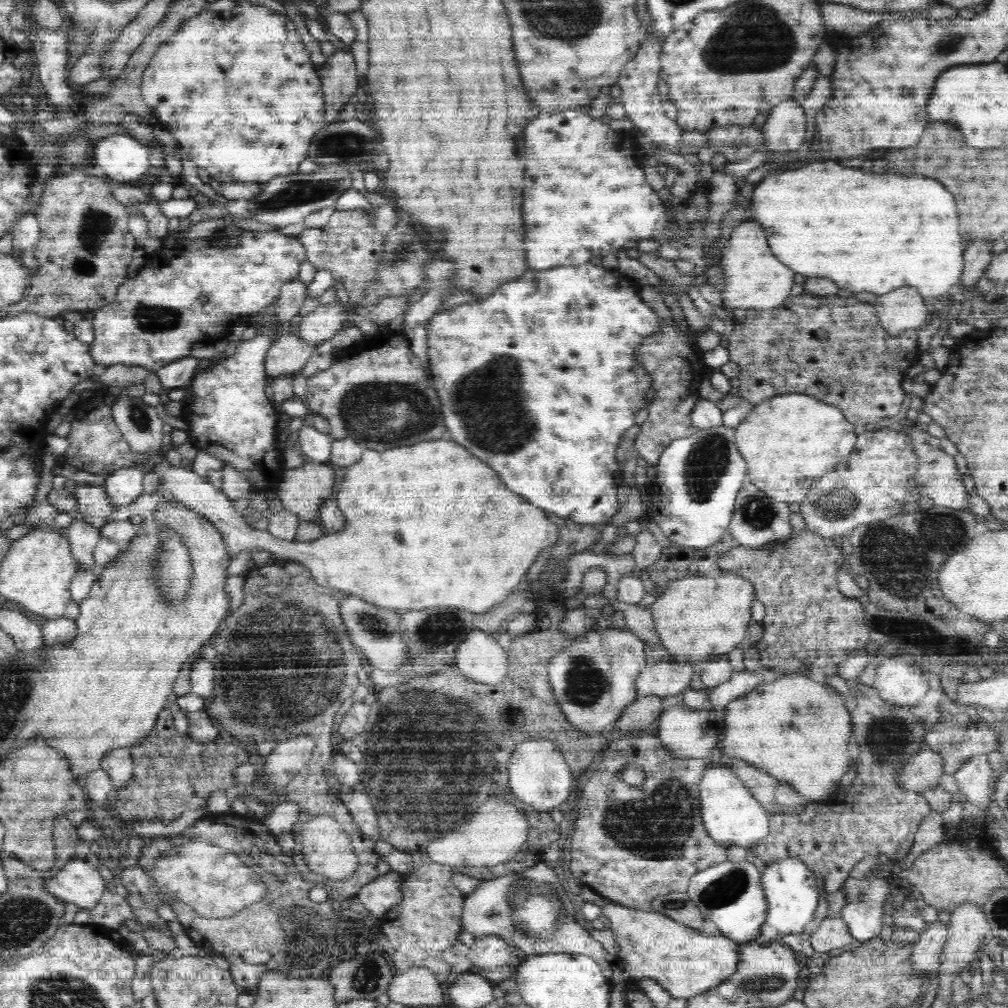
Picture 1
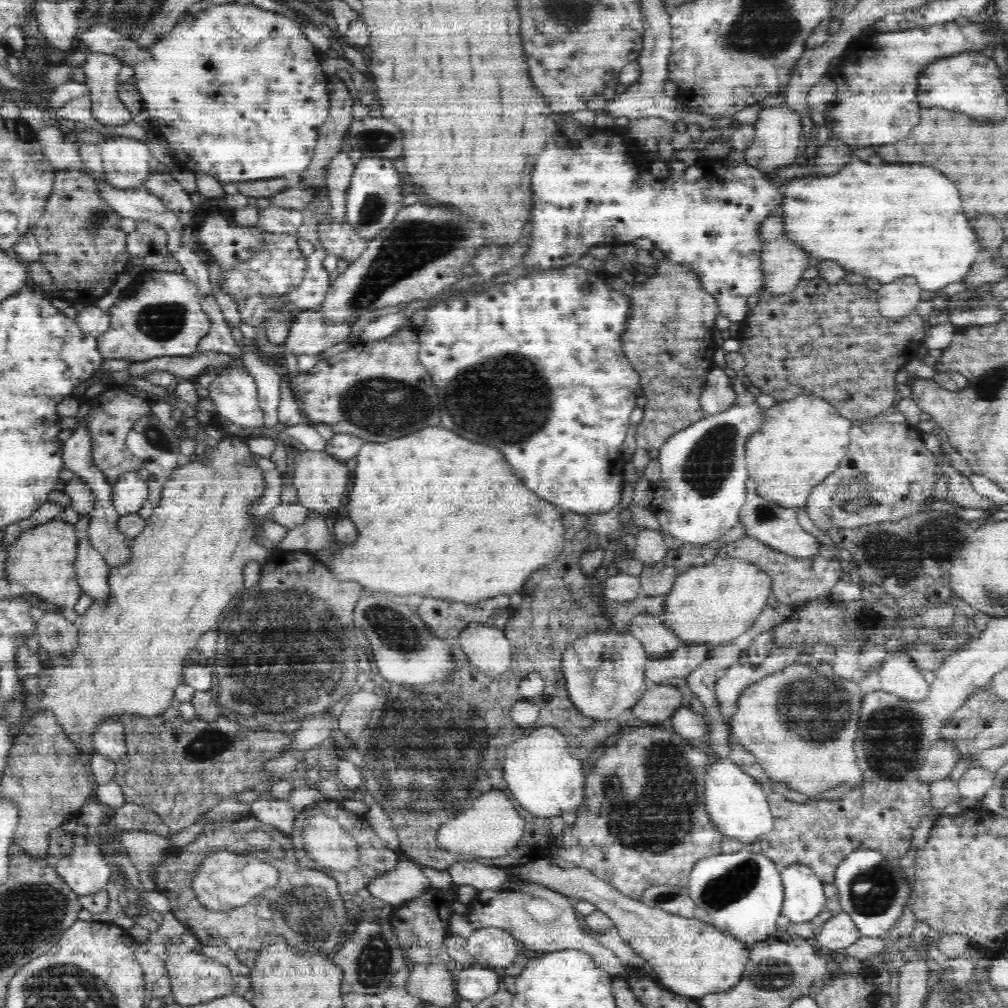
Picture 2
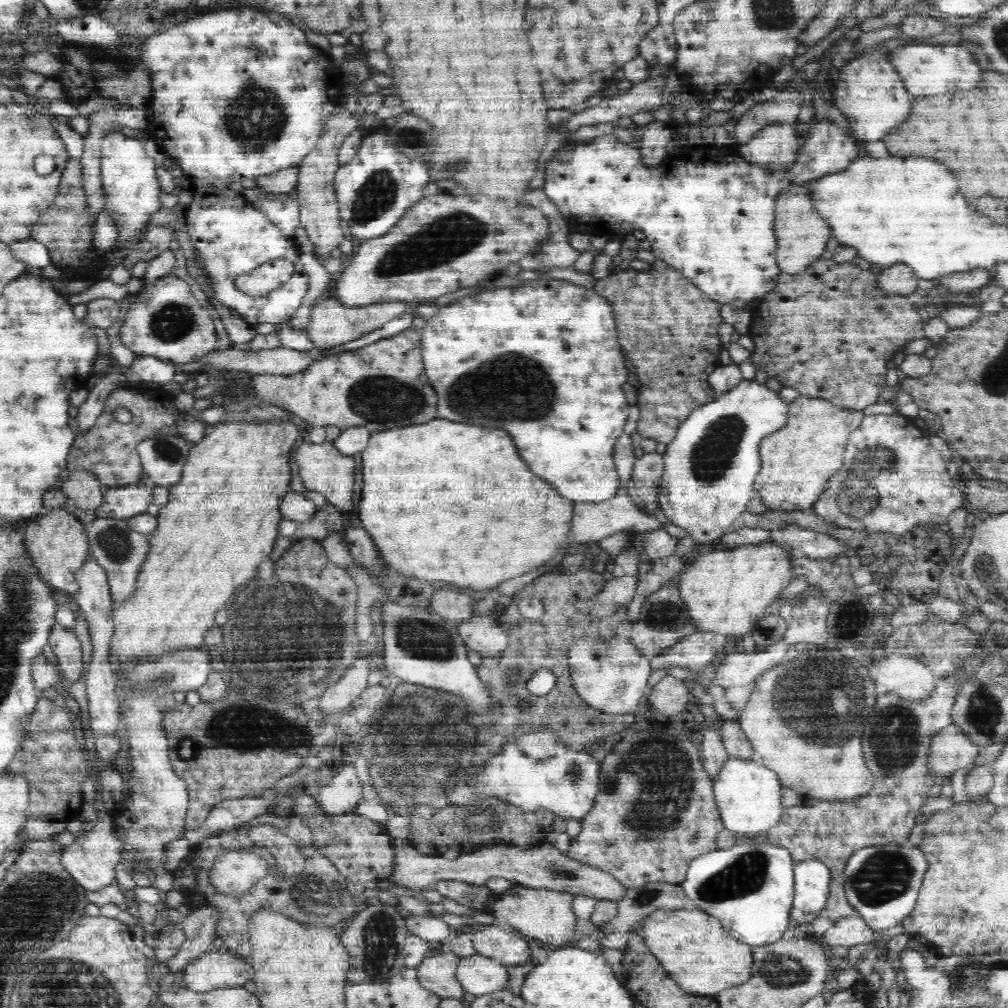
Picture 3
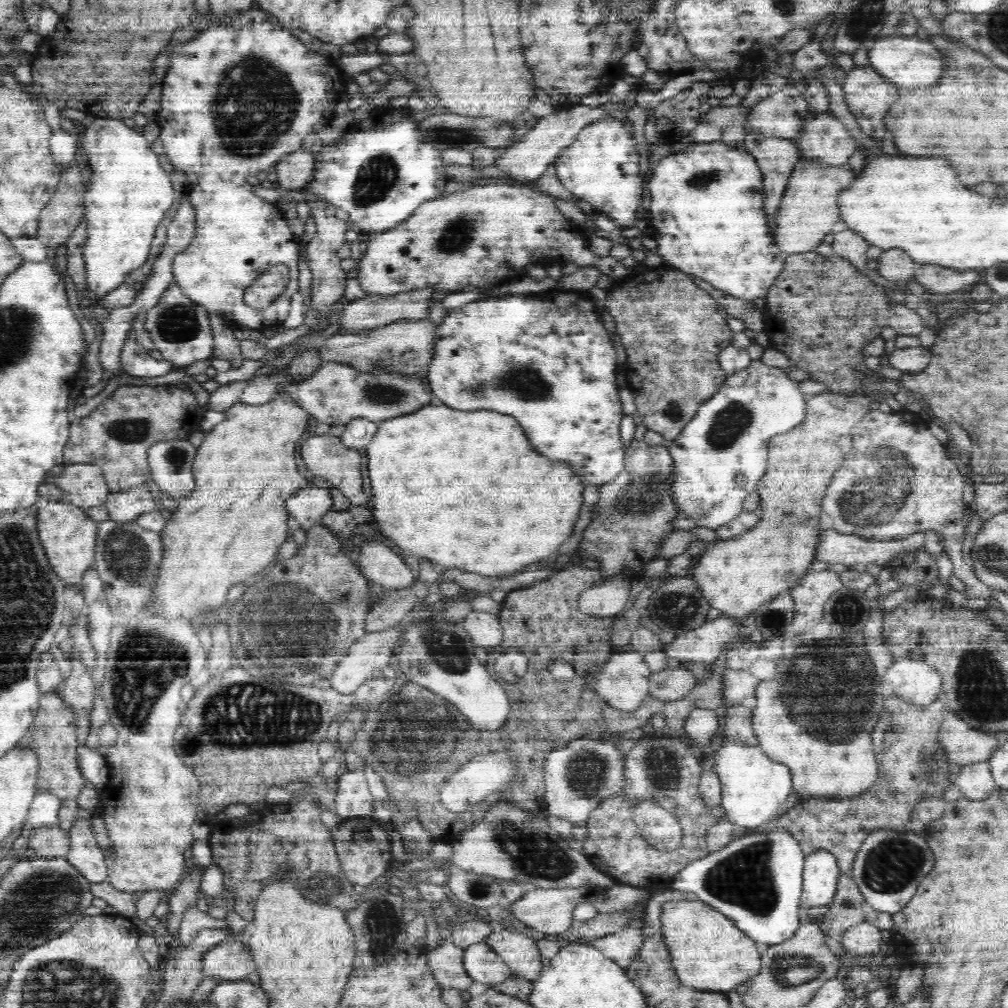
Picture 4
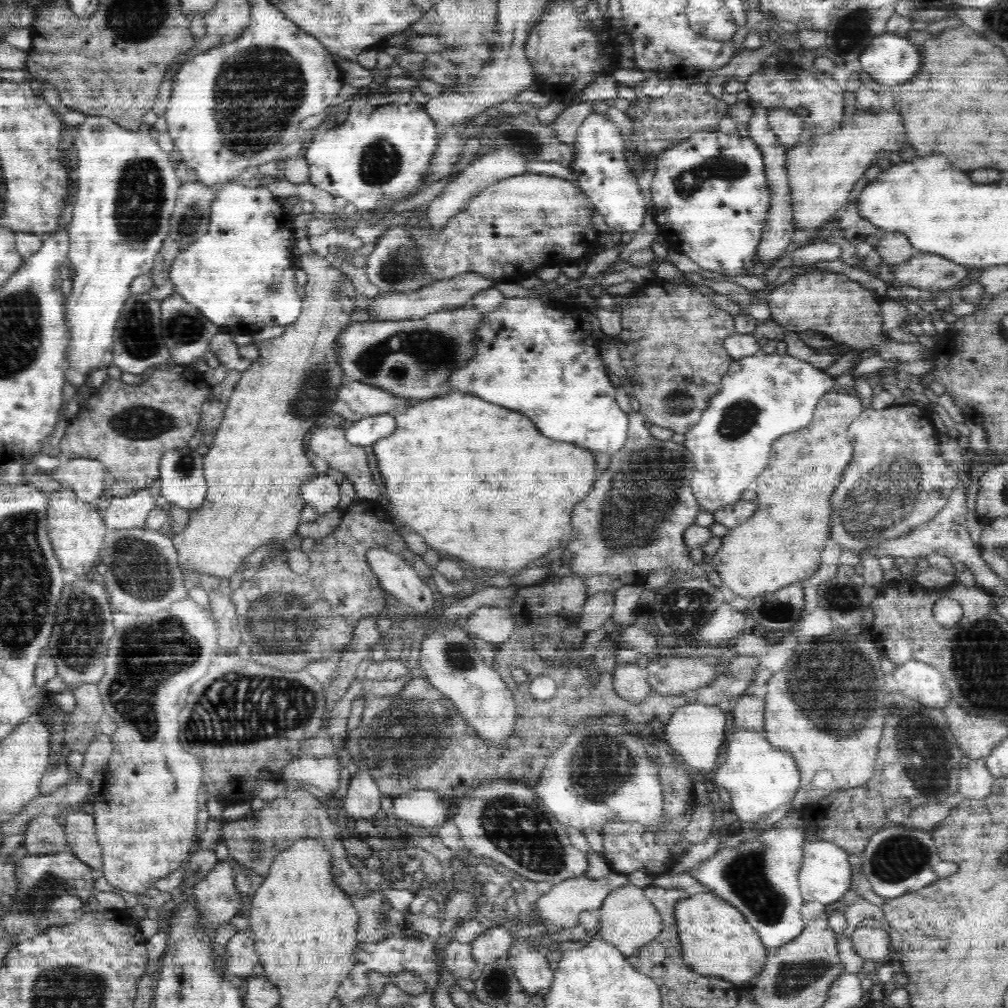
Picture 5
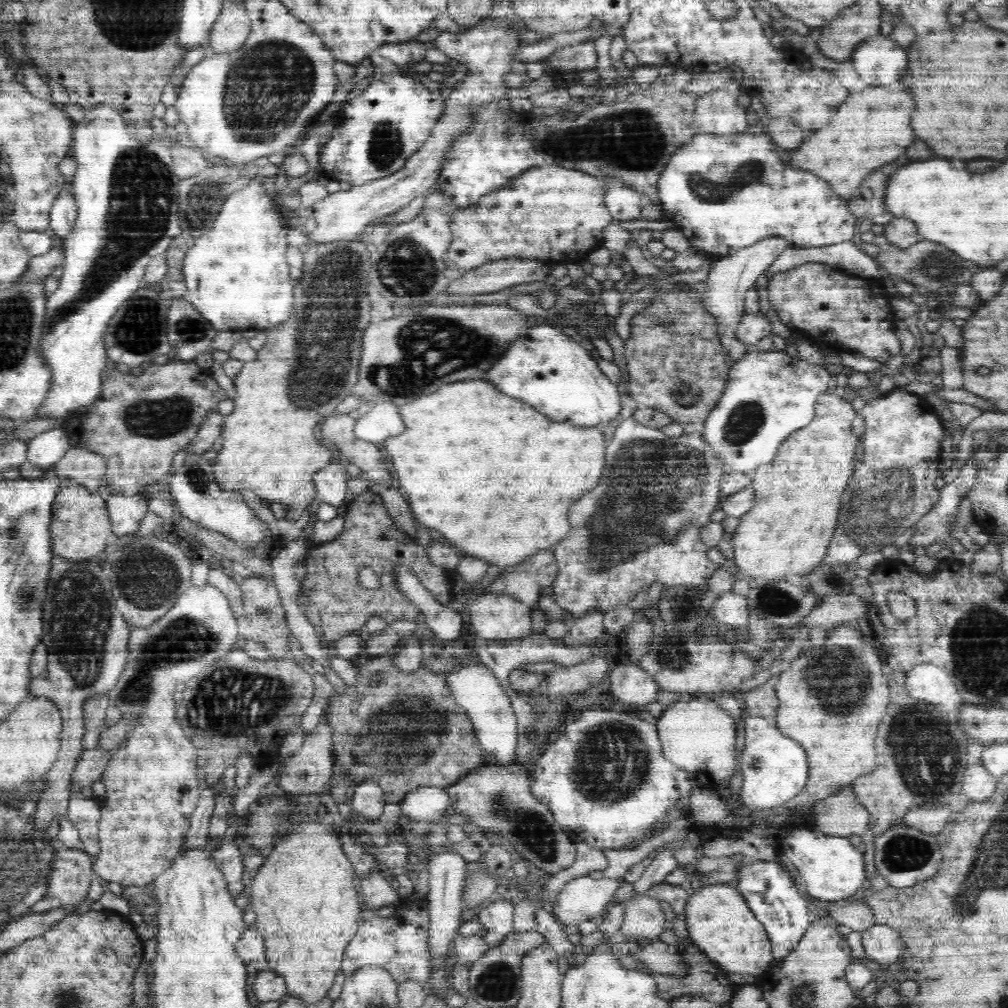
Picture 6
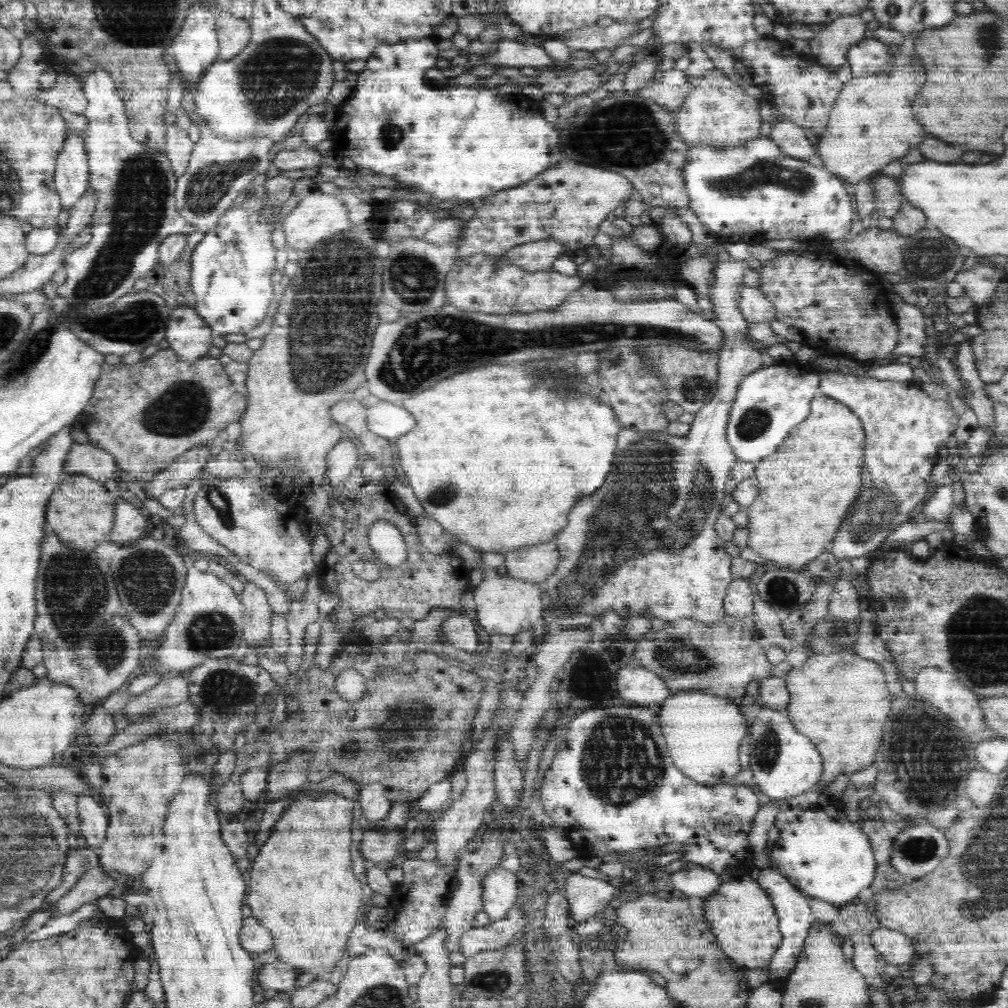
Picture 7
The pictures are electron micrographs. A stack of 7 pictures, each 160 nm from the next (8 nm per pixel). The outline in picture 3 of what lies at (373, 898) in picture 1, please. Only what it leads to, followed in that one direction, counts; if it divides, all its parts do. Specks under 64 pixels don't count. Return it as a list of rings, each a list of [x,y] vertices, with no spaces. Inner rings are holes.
[[[394,840],[395,865],[392,874],[386,879],[404,888],[407,893],[419,896],[431,889],[439,880],[452,879],[482,886],[492,877],[505,878],[514,884],[533,889],[546,889],[558,892],[568,892],[573,895],[589,895],[600,900],[615,900],[620,902],[627,891],[611,874],[599,868],[581,863],[574,858],[568,858],[564,852],[558,851],[547,841],[538,843],[536,848],[522,850],[515,846],[494,844],[484,846],[474,852],[460,852],[456,860],[446,860],[443,856],[424,856],[413,845],[398,844]],[[658,909],[636,926],[644,944],[661,962],[672,980],[688,994],[715,995],[746,982],[754,968],[754,946],[736,940],[724,931],[720,921],[707,911],[697,909]]]

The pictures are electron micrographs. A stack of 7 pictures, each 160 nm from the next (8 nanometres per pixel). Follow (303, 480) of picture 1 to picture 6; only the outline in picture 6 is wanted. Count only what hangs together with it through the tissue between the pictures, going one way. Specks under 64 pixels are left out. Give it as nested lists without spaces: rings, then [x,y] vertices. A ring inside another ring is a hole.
[[[331,414],[320,425],[319,432],[321,433],[322,441],[328,441],[334,449],[338,449],[338,453],[345,461],[355,464],[361,470],[361,476],[374,484],[381,484],[384,486],[391,486],[392,472],[388,471],[388,464],[384,460],[386,458],[382,455],[382,450],[376,447],[375,443],[369,441],[362,441],[356,439],[355,436],[355,422],[350,415]]]

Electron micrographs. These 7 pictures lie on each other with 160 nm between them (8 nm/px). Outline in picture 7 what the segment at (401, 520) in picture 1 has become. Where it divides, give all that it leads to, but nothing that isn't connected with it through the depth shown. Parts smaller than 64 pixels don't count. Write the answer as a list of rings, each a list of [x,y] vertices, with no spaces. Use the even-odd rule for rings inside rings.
[[[520,364],[516,368],[510,366],[488,366],[488,368],[476,368],[468,370],[464,374],[456,374],[452,378],[446,378],[438,382],[432,390],[424,390],[412,398],[404,399],[403,407],[413,414],[416,419],[415,427],[406,434],[392,440],[398,448],[398,458],[408,485],[412,487],[420,504],[430,518],[438,521],[447,531],[459,538],[460,542],[469,544],[472,548],[482,552],[497,552],[506,554],[510,550],[530,544],[544,544],[550,542],[566,526],[568,510],[580,500],[582,496],[588,496],[590,492],[596,492],[604,484],[604,476],[608,476],[612,468],[612,461],[615,460],[616,438],[618,438],[618,418],[614,418],[613,408],[600,404],[598,400],[590,398],[588,394],[578,400],[562,400],[560,396],[554,396],[546,384],[540,382],[542,374],[534,370],[534,364]]]

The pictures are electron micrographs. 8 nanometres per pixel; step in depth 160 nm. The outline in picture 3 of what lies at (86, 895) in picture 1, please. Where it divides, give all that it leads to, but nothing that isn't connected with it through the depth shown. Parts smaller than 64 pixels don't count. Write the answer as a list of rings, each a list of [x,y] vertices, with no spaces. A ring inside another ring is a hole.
[[[105,804],[102,808],[104,810],[100,812],[100,818],[94,830],[74,840],[70,846],[63,849],[61,854],[61,865],[71,875],[71,878],[82,888],[92,892],[116,882],[116,866],[120,862],[120,853],[123,850],[120,839],[116,839],[112,832],[114,824],[112,815],[107,811]]]

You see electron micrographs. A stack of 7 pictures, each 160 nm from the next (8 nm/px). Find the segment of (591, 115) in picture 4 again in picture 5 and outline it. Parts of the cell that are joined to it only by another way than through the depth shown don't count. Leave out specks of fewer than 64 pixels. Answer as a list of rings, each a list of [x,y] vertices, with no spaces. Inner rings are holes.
[[[506,148],[482,155],[480,160],[474,160],[458,178],[448,181],[442,193],[429,203],[425,218],[428,223],[430,223],[428,224],[429,230],[434,230],[435,232],[442,230],[444,225],[448,223],[448,220],[452,218],[452,215],[455,215],[458,211],[464,210],[482,190],[492,185],[493,182],[512,176],[527,174],[527,164],[528,160],[524,155],[513,150],[506,150]]]

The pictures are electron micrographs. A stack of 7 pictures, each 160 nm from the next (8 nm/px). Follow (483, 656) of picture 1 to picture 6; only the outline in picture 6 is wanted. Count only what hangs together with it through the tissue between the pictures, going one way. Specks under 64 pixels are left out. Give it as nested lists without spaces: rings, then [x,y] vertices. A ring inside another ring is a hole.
[[[481,594],[469,607],[472,630],[487,640],[522,639],[532,631],[532,609],[510,594]]]

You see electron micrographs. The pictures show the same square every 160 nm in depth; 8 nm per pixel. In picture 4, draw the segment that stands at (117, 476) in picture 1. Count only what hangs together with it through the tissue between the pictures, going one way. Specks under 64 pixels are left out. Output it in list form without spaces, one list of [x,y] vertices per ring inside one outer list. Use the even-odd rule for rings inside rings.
[[[146,484],[122,492],[109,493],[105,506],[109,512],[109,520],[114,523],[134,522],[141,514],[158,511],[156,501]]]

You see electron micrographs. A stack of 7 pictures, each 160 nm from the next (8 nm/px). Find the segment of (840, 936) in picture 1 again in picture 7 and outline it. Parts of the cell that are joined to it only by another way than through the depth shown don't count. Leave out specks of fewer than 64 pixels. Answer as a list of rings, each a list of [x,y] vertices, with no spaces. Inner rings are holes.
[[[882,927],[874,930],[871,941],[887,964],[899,965],[916,960],[914,942],[906,934]]]

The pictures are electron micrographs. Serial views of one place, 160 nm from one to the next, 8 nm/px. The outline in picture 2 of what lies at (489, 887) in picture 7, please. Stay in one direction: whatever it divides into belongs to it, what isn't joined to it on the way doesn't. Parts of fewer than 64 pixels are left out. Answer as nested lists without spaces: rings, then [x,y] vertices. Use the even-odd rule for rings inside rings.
[[[477,963],[469,967],[465,964],[456,971],[455,975],[458,998],[469,1000],[474,1005],[492,996],[502,987],[502,974],[499,970],[480,966]]]

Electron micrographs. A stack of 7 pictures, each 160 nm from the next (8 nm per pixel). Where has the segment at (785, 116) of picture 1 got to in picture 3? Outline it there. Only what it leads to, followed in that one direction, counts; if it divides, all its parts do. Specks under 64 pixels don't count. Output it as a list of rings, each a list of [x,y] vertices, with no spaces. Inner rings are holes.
[[[772,123],[756,132],[747,143],[737,145],[737,149],[748,163],[757,164],[767,170],[788,170],[799,158],[801,142],[796,136],[796,129],[792,125]]]

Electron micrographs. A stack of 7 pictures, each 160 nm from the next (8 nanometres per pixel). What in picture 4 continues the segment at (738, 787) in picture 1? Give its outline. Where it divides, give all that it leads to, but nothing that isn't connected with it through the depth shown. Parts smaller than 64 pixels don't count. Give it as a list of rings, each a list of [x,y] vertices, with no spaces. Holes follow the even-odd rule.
[[[724,741],[713,758],[713,768],[721,781],[721,807],[736,826],[756,828],[787,806],[786,798],[793,790],[791,770],[784,763],[768,758],[759,744],[750,746],[745,742]]]

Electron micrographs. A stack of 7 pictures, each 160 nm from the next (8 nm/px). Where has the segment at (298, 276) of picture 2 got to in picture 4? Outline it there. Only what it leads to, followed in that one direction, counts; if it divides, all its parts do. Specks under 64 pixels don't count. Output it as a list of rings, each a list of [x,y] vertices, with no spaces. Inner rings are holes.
[[[272,265],[258,280],[244,292],[244,301],[247,306],[262,309],[268,308],[272,302],[276,302],[280,294],[289,285],[289,270],[286,265]]]

